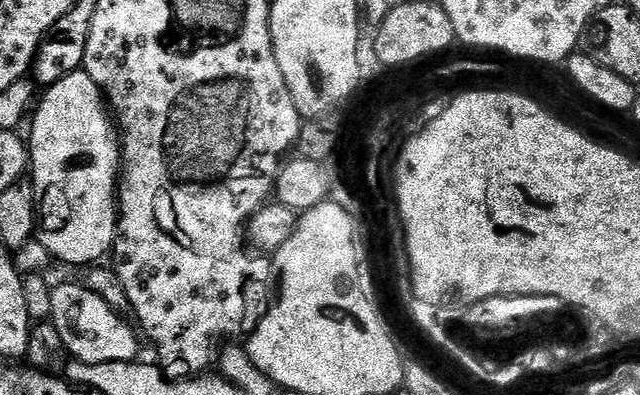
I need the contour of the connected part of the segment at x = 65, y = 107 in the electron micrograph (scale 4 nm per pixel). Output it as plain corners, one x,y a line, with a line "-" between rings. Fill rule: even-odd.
83,69
70,73
66,77
62,77
62,81
58,81
52,87
47,88
43,92
44,96
39,96
38,103
44,107
56,107
56,143
52,143
52,139
48,135
44,135
35,144
30,147
30,182
36,188
38,195
38,242
46,245
46,249
52,254
53,260
61,259
64,263
84,263
83,265
96,265
101,262
100,259
109,254
112,249
112,243
116,239
116,221
118,218
118,172
122,167
122,148
118,142
117,132
114,130
113,120
110,118
109,112
106,110
106,100
100,94
98,85
94,85
92,80

